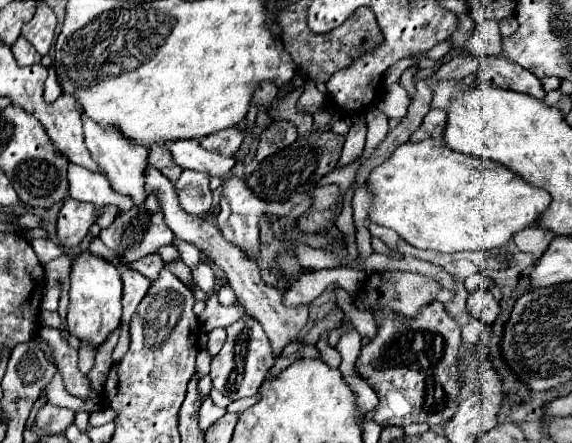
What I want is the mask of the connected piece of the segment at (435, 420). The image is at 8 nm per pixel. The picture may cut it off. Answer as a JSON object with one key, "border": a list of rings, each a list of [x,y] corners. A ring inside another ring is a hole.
{"border":[[[438,301],[422,307],[412,319],[402,319],[402,315],[384,319],[376,337],[362,347],[356,361],[356,373],[378,395],[372,421],[382,427],[446,423],[454,415],[458,397],[458,345],[460,327],[448,317],[444,305]]]}

